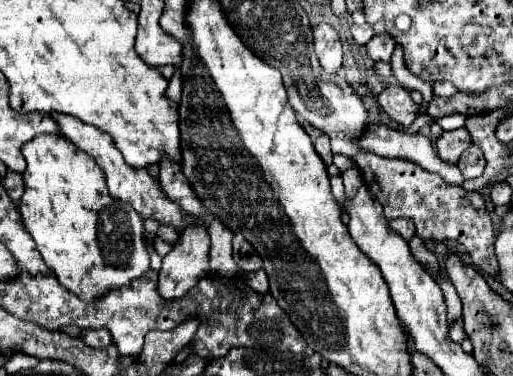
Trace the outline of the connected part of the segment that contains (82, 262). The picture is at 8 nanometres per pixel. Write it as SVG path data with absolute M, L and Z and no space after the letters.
M38 135L22 147L22 155L28 167L22 175L26 191L20 199L20 215L44 263L56 273L62 287L84 301L94 301L108 291L130 285L134 279L146 275L150 269L150 255L144 241L144 221L128 203L110 199L106 177L88 153L80 151L66 137Z

